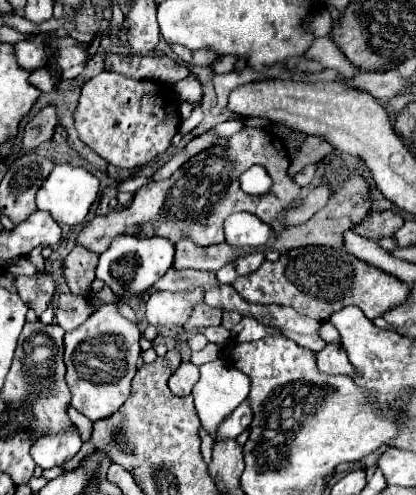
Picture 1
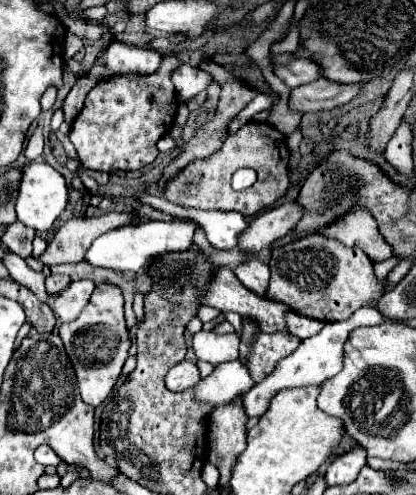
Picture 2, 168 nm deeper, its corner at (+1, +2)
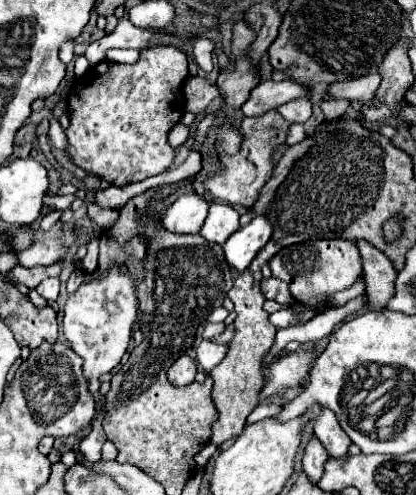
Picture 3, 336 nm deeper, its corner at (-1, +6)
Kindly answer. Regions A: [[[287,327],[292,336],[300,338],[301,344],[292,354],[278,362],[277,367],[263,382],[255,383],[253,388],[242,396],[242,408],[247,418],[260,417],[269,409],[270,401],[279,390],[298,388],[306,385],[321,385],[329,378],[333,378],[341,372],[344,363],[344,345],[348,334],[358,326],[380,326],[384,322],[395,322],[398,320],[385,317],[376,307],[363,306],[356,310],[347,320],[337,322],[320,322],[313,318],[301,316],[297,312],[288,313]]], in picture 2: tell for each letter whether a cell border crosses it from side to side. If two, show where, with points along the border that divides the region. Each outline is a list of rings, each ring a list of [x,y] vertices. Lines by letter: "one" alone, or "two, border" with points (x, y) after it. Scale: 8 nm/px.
A: two, border (324, 323), (317, 333), (301, 341)

